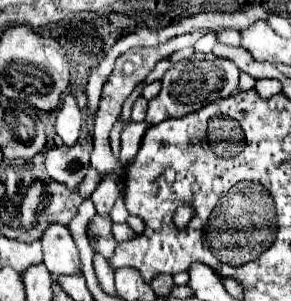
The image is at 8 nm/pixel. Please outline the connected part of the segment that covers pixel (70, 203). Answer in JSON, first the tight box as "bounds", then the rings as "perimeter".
{"bounds":[37,179,81,226],"perimeter":[[[53,179],[44,185],[42,195],[42,206],[38,209],[37,217],[43,217],[45,224],[59,222],[67,226],[71,218],[77,214],[77,206],[81,204],[81,198],[75,190],[70,190]]]}

